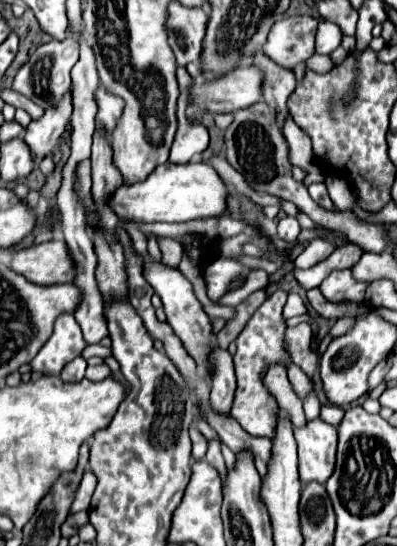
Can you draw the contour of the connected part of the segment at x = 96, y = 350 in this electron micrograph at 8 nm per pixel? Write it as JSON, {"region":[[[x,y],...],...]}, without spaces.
{"region":[[[97,344],[97,346],[87,346],[85,350],[83,350],[83,354],[81,354],[85,360],[89,360],[91,356],[101,356],[101,358],[107,358],[107,356],[111,356],[111,348],[105,348],[105,346],[101,346],[101,344]]]}

